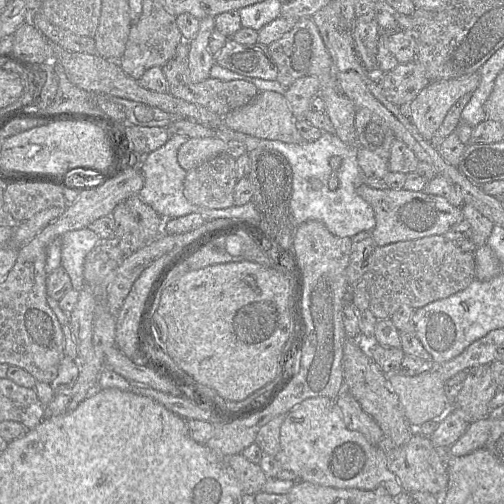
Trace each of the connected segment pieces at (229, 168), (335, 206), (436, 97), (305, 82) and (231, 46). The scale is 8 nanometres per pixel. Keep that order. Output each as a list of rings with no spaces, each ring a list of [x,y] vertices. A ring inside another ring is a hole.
[[[221,153],[202,165],[187,171],[184,179],[184,195],[197,206],[224,209],[234,205],[236,159]]]
[[[234,131],[234,136],[227,136],[227,139],[242,142],[247,151],[257,148],[273,149],[285,156],[292,168],[290,209],[297,224],[317,220],[335,236],[349,238],[362,231],[374,229],[374,211],[356,193],[356,187],[363,183],[364,178],[356,157],[358,145],[348,145],[336,134],[329,132],[323,132],[315,141],[302,143],[261,139],[237,131]]]
[[[475,72],[460,78],[429,83],[409,104],[409,119],[427,141],[433,137],[452,105],[480,83]]]
[[[315,76],[297,79],[285,90],[285,98],[296,120],[305,120],[311,100],[319,95],[320,83]]]
[[[228,37],[224,46],[215,55],[214,62],[237,74],[276,80],[278,69],[268,47],[255,44],[239,44]]]

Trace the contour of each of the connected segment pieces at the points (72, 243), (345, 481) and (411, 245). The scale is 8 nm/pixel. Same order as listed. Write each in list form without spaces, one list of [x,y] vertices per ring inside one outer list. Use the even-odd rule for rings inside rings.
[[[89,228],[69,231],[59,238],[61,266],[69,275],[74,290],[82,289],[85,257],[99,240],[100,237]]]
[[[328,397],[305,399],[289,411],[280,426],[280,450],[275,458],[283,470],[290,470],[302,481],[334,488],[356,488],[374,490],[384,487],[390,495],[397,497],[403,488],[396,475],[389,470],[384,449],[369,443],[363,434],[348,429],[335,400]]]
[[[443,235],[377,246],[363,278],[368,284],[369,309],[378,319],[390,319],[401,306],[415,310],[467,288],[476,279],[473,253],[458,249]]]

